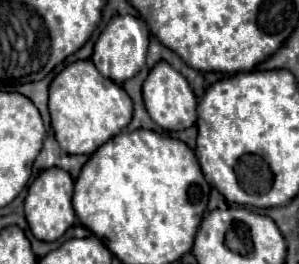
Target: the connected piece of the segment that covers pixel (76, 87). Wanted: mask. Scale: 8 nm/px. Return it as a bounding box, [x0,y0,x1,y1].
[48,60,132,154]

